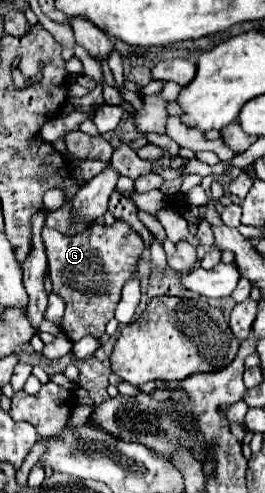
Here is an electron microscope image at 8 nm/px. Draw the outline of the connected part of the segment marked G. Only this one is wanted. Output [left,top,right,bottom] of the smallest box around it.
[41,221,143,341]

